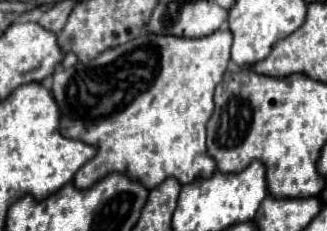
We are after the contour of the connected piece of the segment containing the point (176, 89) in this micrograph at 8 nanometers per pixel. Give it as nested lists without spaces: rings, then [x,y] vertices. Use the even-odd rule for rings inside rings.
[[[217,29],[215,33],[197,39],[143,31],[129,43],[107,49],[89,63],[77,63],[69,69],[57,69],[53,75],[51,91],[63,113],[63,135],[87,141],[99,149],[97,155],[77,171],[73,179],[75,187],[87,189],[113,171],[127,171],[129,177],[143,181],[147,189],[153,189],[167,177],[175,177],[181,185],[191,183],[197,175],[211,177],[217,165],[205,147],[207,121],[211,119],[215,107],[213,91],[229,65],[231,41],[233,33],[229,29]]]

